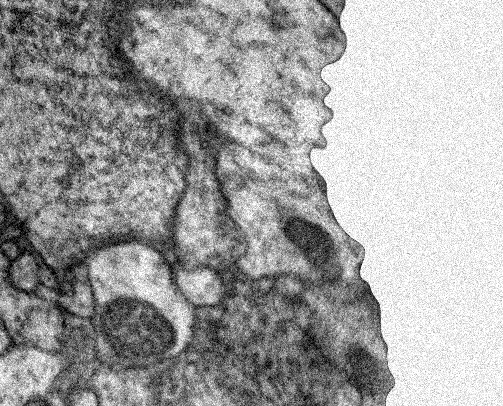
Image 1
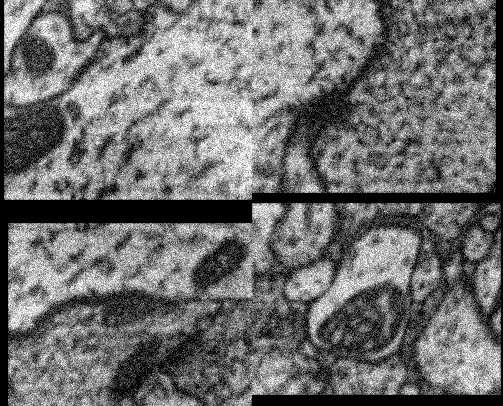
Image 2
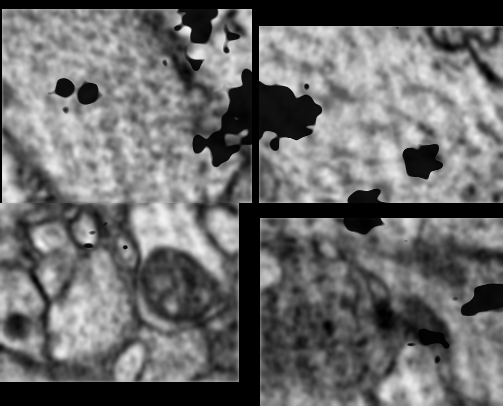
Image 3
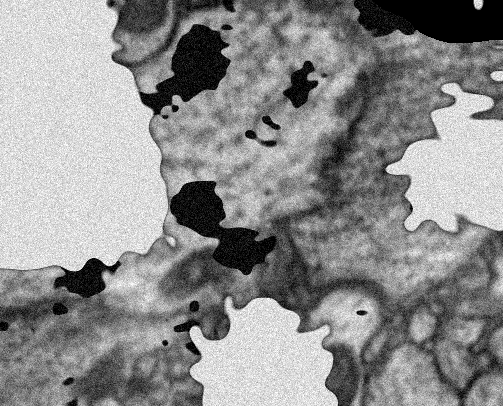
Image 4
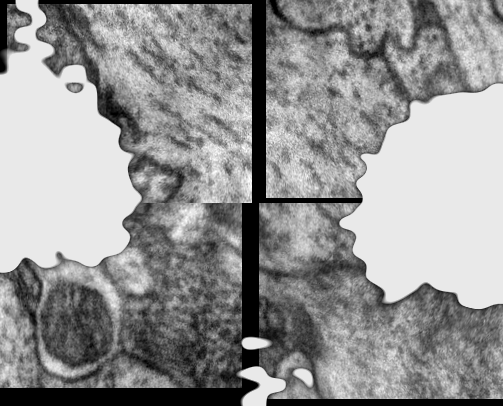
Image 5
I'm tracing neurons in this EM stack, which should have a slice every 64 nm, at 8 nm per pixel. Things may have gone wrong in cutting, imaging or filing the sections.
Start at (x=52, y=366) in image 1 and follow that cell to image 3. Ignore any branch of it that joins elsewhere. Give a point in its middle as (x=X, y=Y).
(x=94, y=314)

